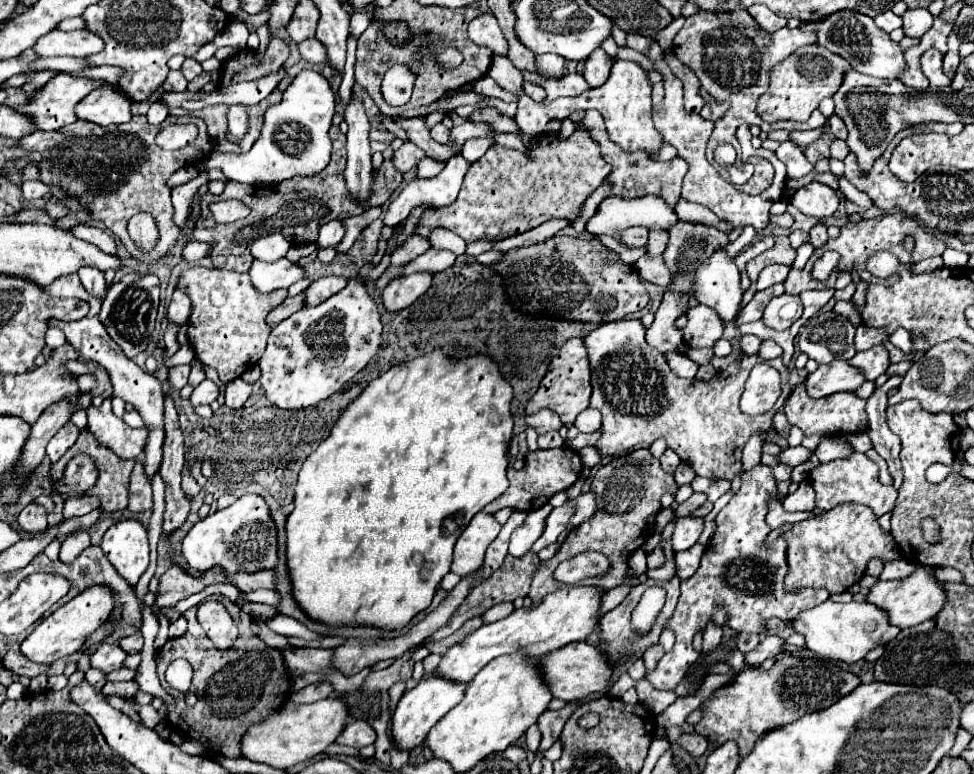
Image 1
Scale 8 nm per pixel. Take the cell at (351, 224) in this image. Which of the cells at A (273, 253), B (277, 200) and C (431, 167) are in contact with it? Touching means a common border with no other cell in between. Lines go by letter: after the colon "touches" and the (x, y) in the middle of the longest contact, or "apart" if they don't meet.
A: apart
B: touches (355, 215)
C: apart

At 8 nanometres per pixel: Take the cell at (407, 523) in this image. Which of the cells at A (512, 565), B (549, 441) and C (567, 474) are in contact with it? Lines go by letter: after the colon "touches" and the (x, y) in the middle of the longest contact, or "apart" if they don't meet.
A: apart
B: apart
C: touches (502, 493)

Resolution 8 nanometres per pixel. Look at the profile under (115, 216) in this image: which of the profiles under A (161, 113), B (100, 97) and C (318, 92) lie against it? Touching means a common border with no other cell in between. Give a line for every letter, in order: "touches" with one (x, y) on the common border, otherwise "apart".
A: touches (156, 124)
B: touches (102, 125)
C: touches (204, 157)

